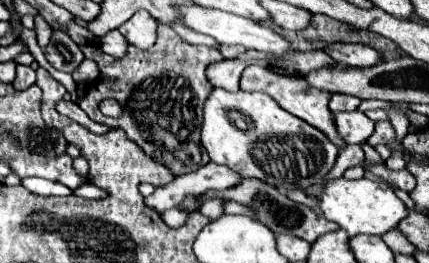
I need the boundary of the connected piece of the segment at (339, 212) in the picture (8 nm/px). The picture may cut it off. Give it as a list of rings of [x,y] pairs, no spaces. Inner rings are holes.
[[[328,179],[328,183],[322,189],[322,195],[318,197],[320,211],[328,221],[334,221],[344,229],[350,237],[358,233],[366,235],[382,235],[398,225],[398,221],[406,215],[406,205],[394,195],[392,187],[386,181],[376,179]]]

